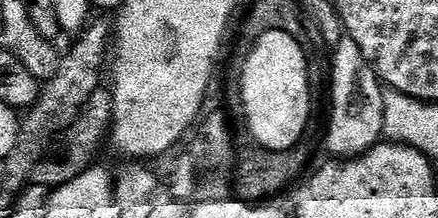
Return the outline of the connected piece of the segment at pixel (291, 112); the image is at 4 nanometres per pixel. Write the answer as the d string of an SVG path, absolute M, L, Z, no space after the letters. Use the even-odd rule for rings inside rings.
M266 32L253 41L252 47L254 49L247 54L246 65L242 68L242 108L246 111L246 124L250 127L251 134L254 135L253 143L255 145L266 148L270 152L287 152L289 148L296 146L296 142L301 136L307 135L308 132L306 123L310 120L310 76L306 73L307 49L286 32Z

